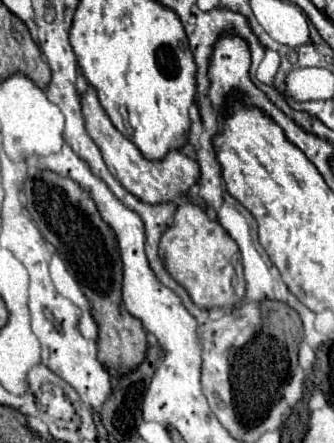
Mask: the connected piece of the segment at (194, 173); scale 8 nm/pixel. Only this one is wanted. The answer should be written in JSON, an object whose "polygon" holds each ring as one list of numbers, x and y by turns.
{"polygon":[[93,88,87,90,87,94,81,98,83,102,83,116,85,116,85,126,89,136,93,138,93,142,99,146,103,160,109,168,109,172,123,184,123,188,127,192,131,192,133,196,137,196,141,202,145,204,165,204,165,202,173,202,181,196,185,196,189,192,189,188,199,180,201,172,195,160,187,158,183,152,179,150,171,150,163,160,159,162,151,162,147,158,143,158,143,154,137,150,137,146,133,142,129,142,111,122,109,116,105,114,105,110,101,108,101,104,97,102,97,94]]}

